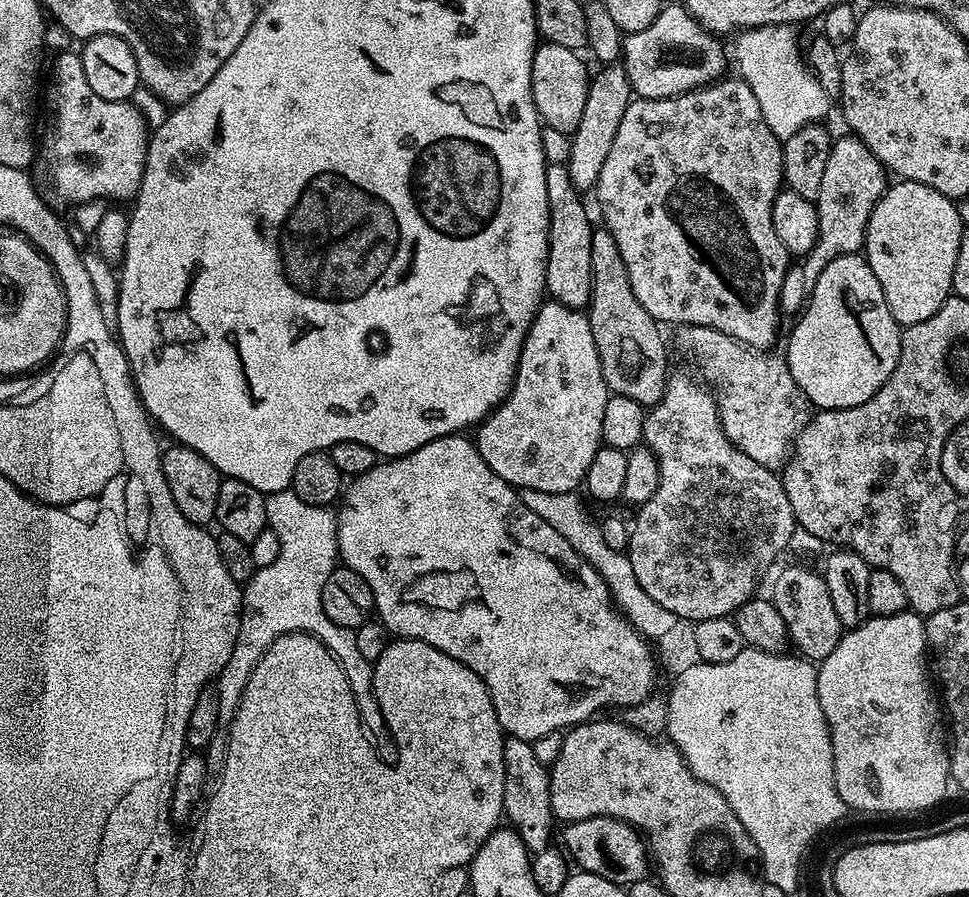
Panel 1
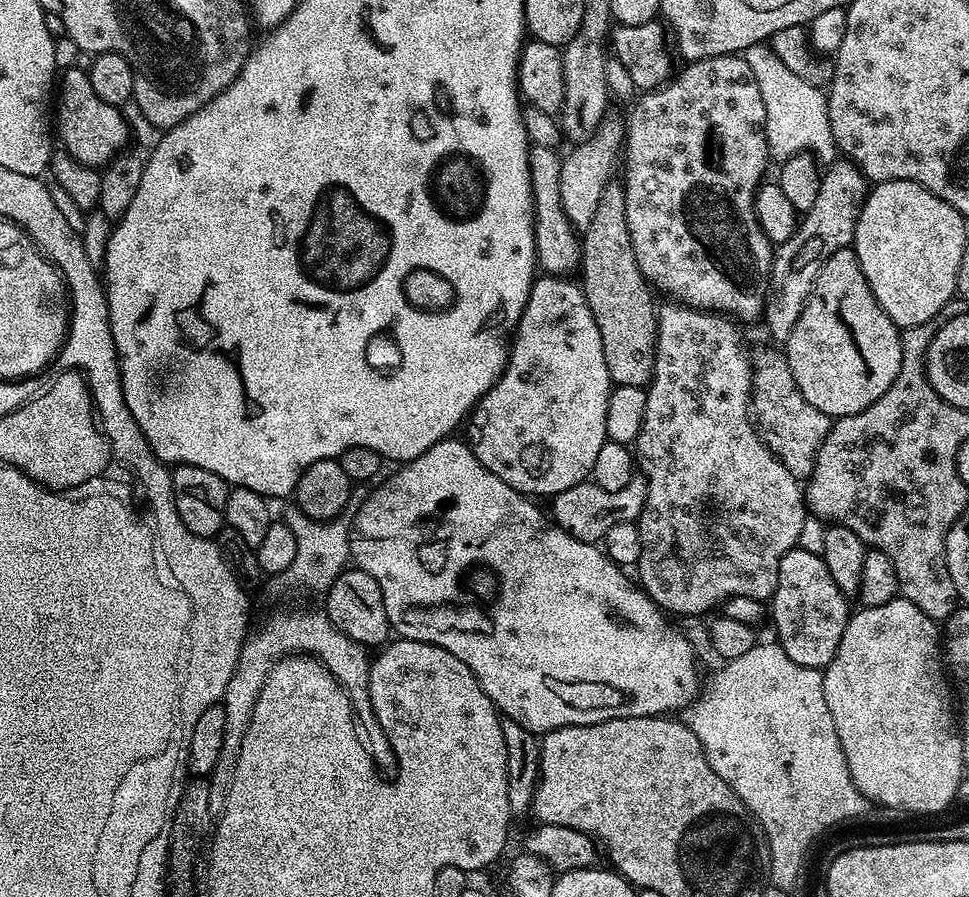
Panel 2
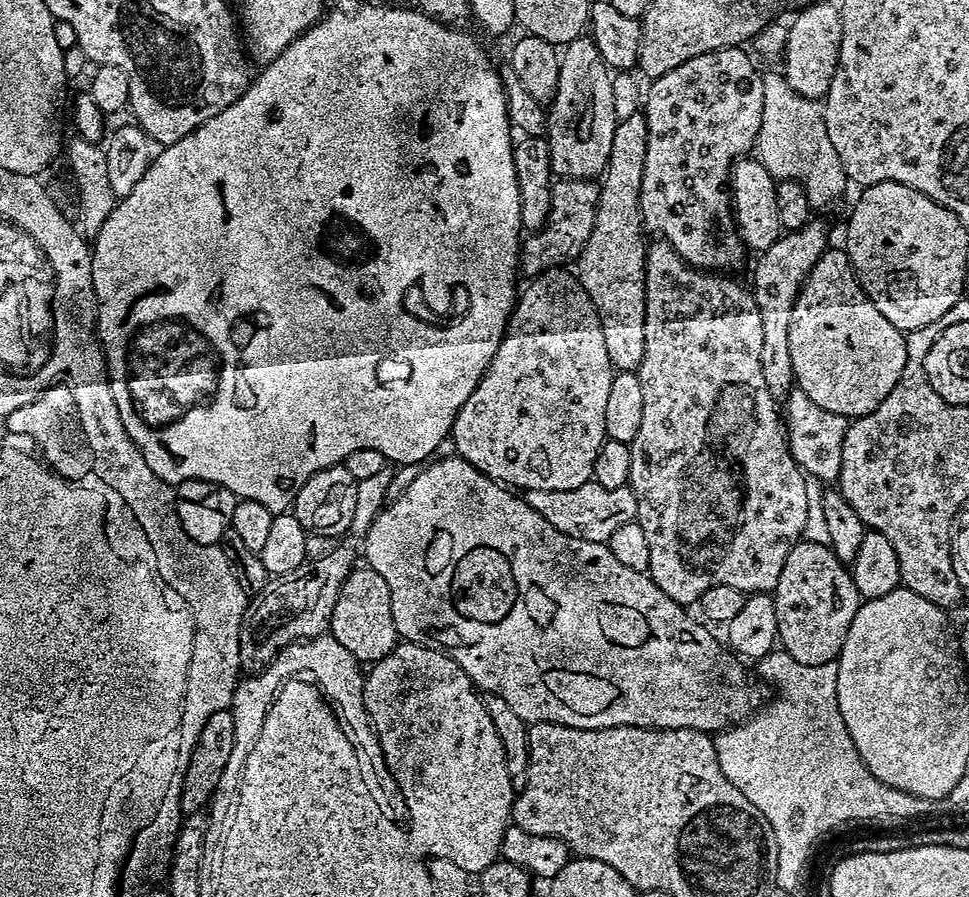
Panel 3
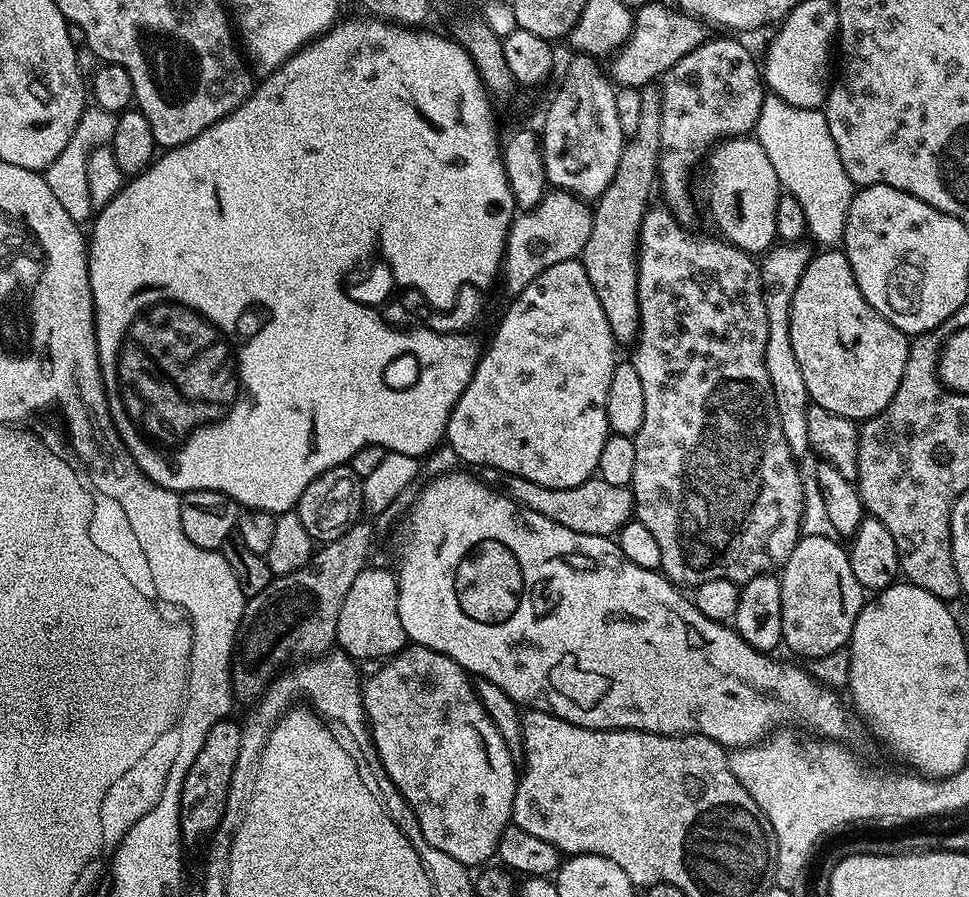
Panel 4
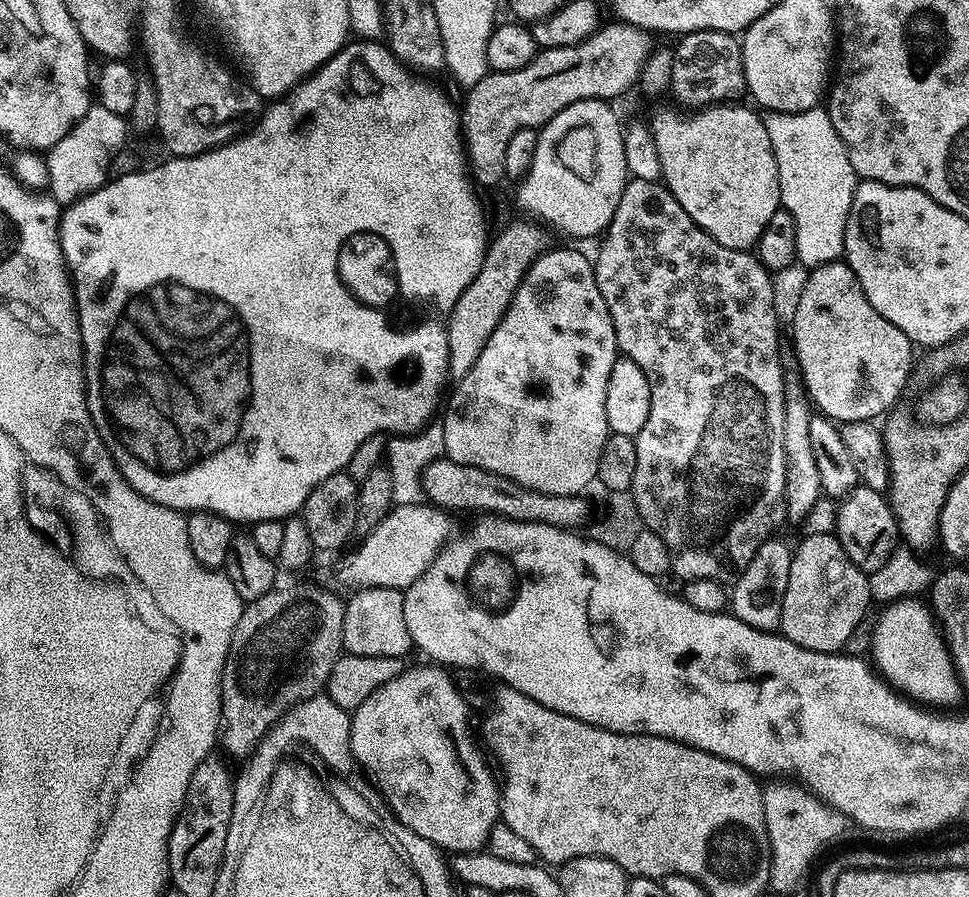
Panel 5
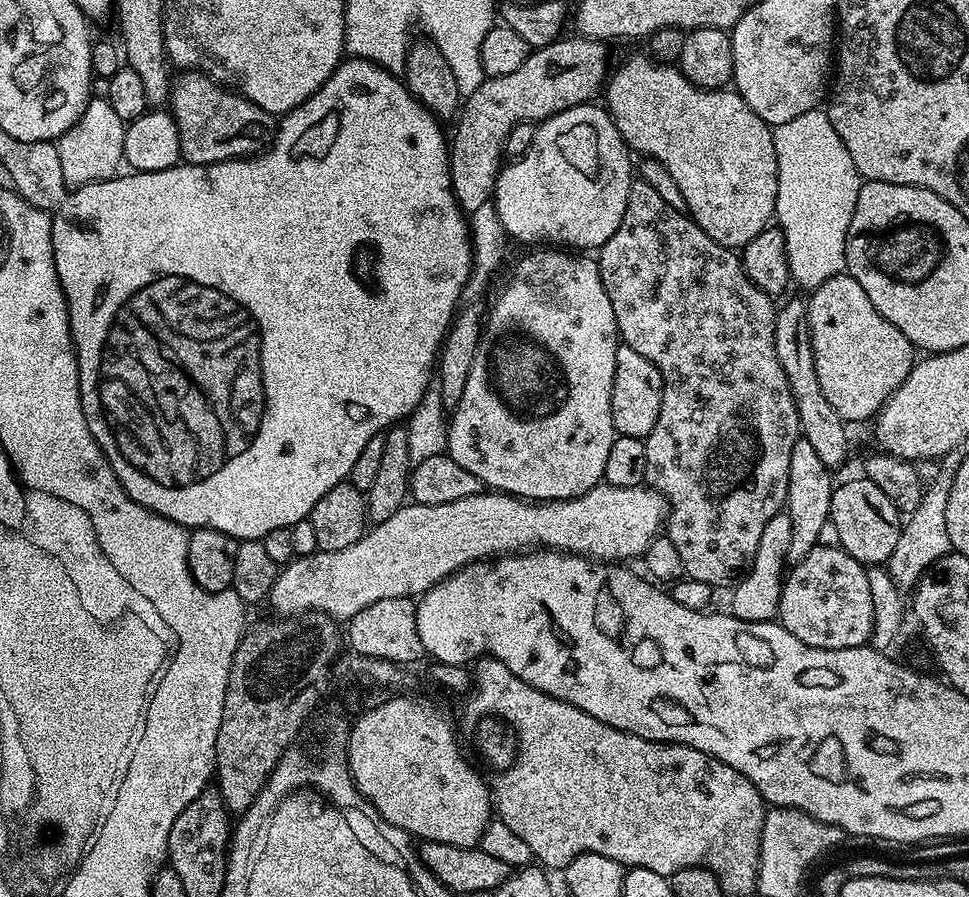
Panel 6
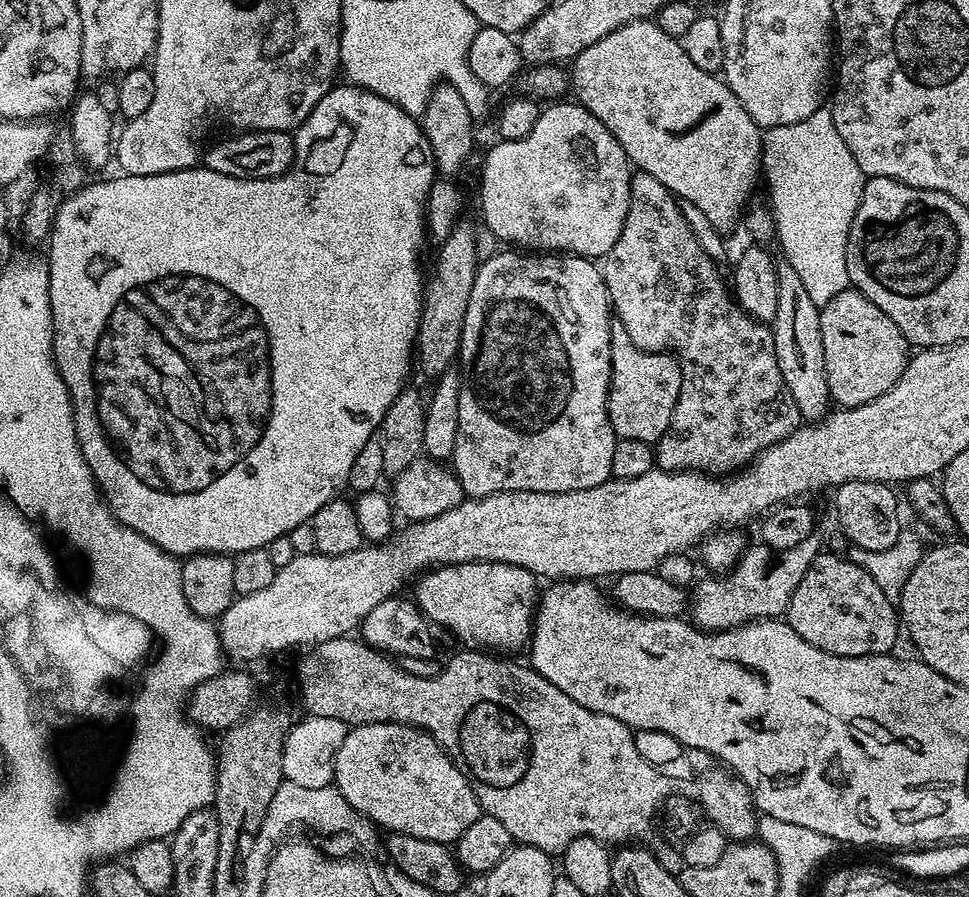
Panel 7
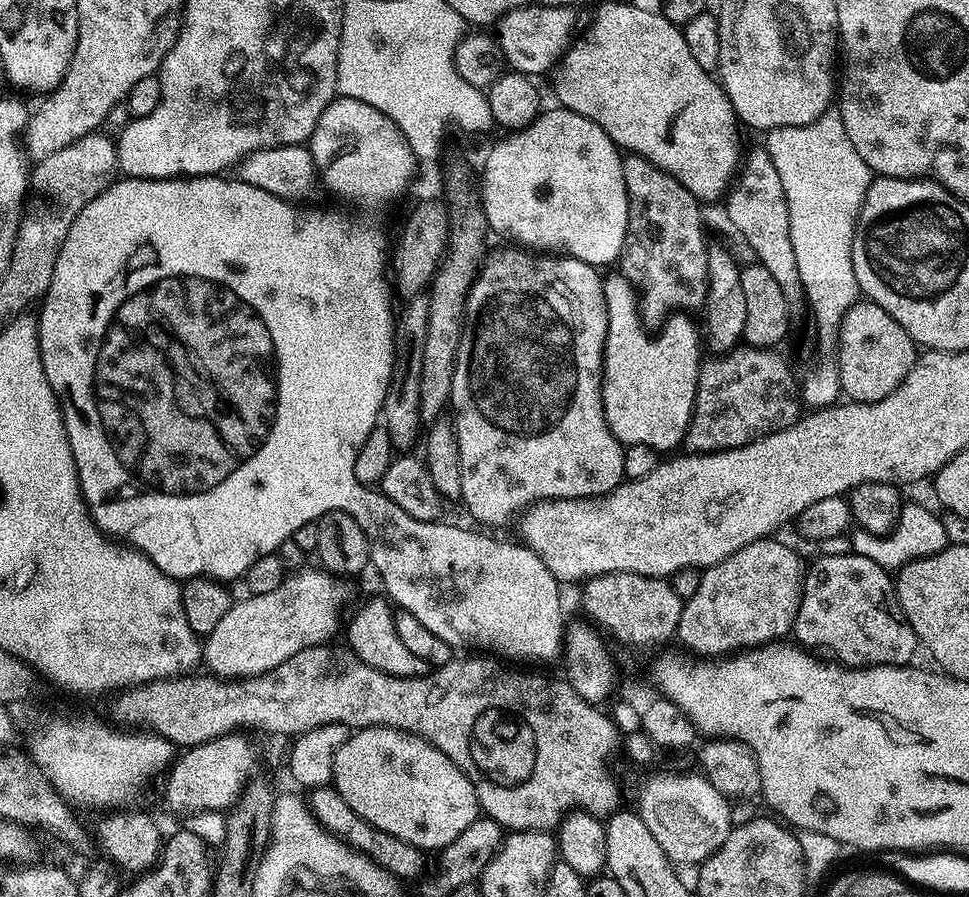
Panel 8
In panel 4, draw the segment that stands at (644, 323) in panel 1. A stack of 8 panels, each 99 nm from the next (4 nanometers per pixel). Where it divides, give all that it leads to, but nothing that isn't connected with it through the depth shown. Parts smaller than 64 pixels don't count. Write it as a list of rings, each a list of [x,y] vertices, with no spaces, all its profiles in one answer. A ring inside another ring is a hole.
[[[648,86],[641,91],[642,114],[638,118],[638,130],[627,137],[624,149],[618,158],[618,170],[610,182],[610,186],[595,201],[592,208],[592,225],[590,238],[586,238],[586,246],[582,253],[582,263],[586,270],[586,278],[590,278],[590,286],[594,286],[594,294],[598,294],[598,302],[602,302],[602,314],[606,314],[606,322],[612,331],[612,338],[617,345],[631,345],[640,331],[640,307],[638,306],[638,276],[636,274],[636,254],[640,240],[640,227],[645,212],[649,211],[648,195],[654,192],[654,183],[658,176],[658,159],[660,154],[660,93],[655,87]]]

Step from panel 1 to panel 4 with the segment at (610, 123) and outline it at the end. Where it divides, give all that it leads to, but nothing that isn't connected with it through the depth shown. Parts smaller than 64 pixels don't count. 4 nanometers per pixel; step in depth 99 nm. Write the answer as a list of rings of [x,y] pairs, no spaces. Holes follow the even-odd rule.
[[[545,191],[536,208],[521,211],[508,229],[508,241],[504,243],[502,281],[509,297],[516,297],[542,270],[558,266],[558,262],[575,260],[583,253],[586,238],[590,238],[592,208],[571,192]]]

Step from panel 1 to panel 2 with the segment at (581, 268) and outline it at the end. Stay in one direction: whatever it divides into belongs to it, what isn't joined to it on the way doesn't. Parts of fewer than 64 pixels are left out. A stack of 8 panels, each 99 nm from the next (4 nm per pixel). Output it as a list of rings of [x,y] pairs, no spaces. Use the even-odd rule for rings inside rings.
[[[531,145],[528,169],[532,187],[532,229],[536,235],[536,258],[539,267],[549,276],[571,277],[580,266],[581,237],[562,210],[560,197],[560,166],[562,156],[555,148]],[[572,272],[572,273],[571,273]]]

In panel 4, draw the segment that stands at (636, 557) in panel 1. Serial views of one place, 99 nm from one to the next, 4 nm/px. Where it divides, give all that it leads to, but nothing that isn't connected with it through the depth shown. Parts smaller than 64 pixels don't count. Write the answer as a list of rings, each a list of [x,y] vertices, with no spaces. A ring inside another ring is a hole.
[[[653,207],[645,212],[640,227],[640,240],[636,254],[638,276],[638,306],[640,307],[640,331],[634,341],[636,353],[630,356],[634,370],[642,381],[642,395],[646,411],[642,414],[642,426],[634,437],[634,478],[630,485],[634,516],[642,526],[650,530],[661,551],[659,571],[677,586],[695,586],[702,582],[714,582],[724,578],[738,585],[756,576],[775,573],[783,568],[788,555],[801,537],[803,518],[802,472],[796,469],[786,434],[782,434],[782,422],[778,422],[778,410],[774,406],[774,394],[770,380],[766,378],[766,308],[762,302],[760,270],[757,261],[749,253],[725,242],[711,240],[708,236],[691,236],[685,225],[679,223],[667,207]]]

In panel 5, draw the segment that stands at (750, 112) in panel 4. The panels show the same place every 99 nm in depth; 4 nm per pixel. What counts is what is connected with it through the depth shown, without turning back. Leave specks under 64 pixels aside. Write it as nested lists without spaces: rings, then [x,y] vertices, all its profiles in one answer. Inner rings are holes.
[[[689,32],[679,37],[680,45],[675,45],[674,78],[670,89],[671,95],[676,95],[682,103],[692,110],[703,110],[719,106],[725,102],[736,102],[745,95],[748,83],[744,77],[744,50],[741,41],[731,32]]]

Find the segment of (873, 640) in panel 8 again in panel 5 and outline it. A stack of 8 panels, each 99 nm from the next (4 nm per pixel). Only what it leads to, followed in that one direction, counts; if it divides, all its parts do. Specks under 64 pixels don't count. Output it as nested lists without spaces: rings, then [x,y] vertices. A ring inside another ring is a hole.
[[[833,533],[805,535],[802,540],[792,553],[779,631],[806,650],[839,653],[846,638],[857,635],[856,627],[863,622],[868,604],[873,603],[868,576],[850,562]]]

